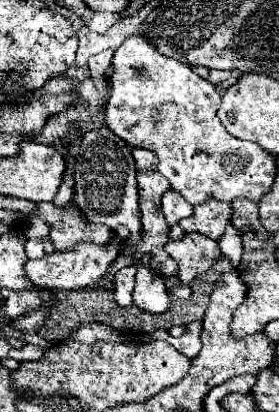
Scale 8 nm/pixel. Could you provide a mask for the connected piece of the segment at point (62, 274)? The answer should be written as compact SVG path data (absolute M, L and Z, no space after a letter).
M114 236L112 242L107 245L95 245L95 243L77 243L69 251L55 251L51 255L45 255L38 261L29 260L25 263L25 277L39 287L45 289L79 289L79 287L95 287L99 277L103 277L109 270L111 263L117 258L121 249L121 242Z

